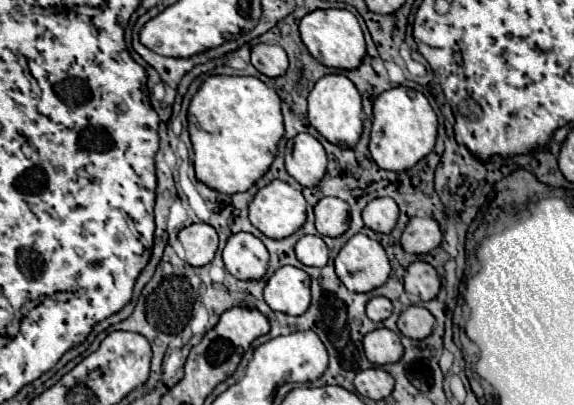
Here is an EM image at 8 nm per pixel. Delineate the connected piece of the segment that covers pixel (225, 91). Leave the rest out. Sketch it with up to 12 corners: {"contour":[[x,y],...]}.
{"contour":[[209,76],[187,118],[197,178],[227,194],[269,170],[281,100]]}

